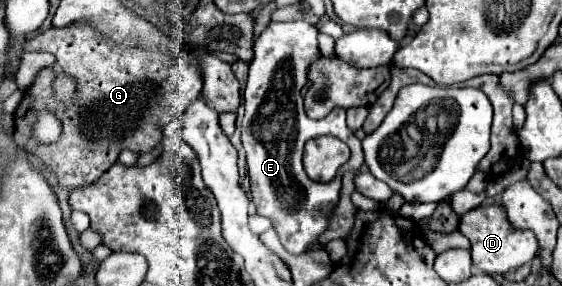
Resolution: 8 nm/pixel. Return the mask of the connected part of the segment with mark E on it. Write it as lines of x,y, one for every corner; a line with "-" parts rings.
269,22
267,28
259,34
255,42
255,58
249,66
249,78
243,92
243,106
245,116
241,124
241,142
247,152
247,174
251,180
251,196
257,206
259,216
267,216
273,222
273,228
279,236
279,242
289,254
303,254
307,252
315,240
327,230
329,216
333,214
339,196
341,196
341,176
333,180
333,184
317,184
313,182
301,164
303,146
307,140
331,134
339,140
343,140
351,148
351,160
349,160
349,172
357,172
363,164
363,150
361,142
355,138
355,134
345,124
345,110
337,108
323,120
311,120
303,112
303,96
301,90
307,82
307,66
317,58
319,46
317,46
317,28
311,24
291,24
291,22

